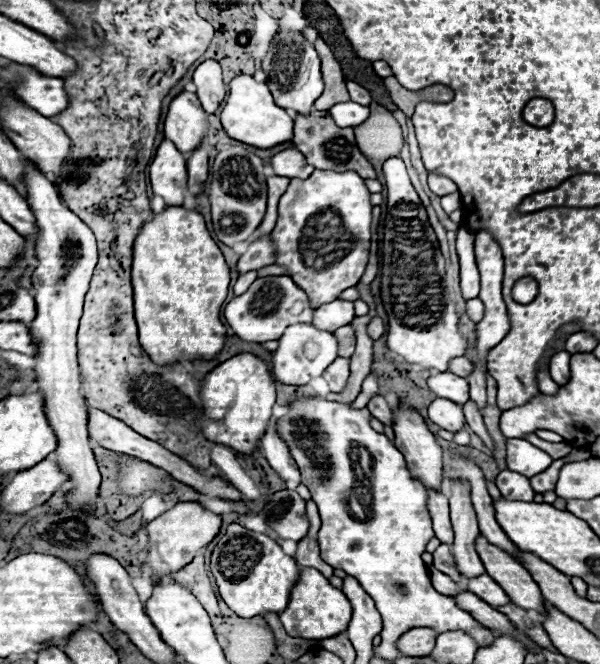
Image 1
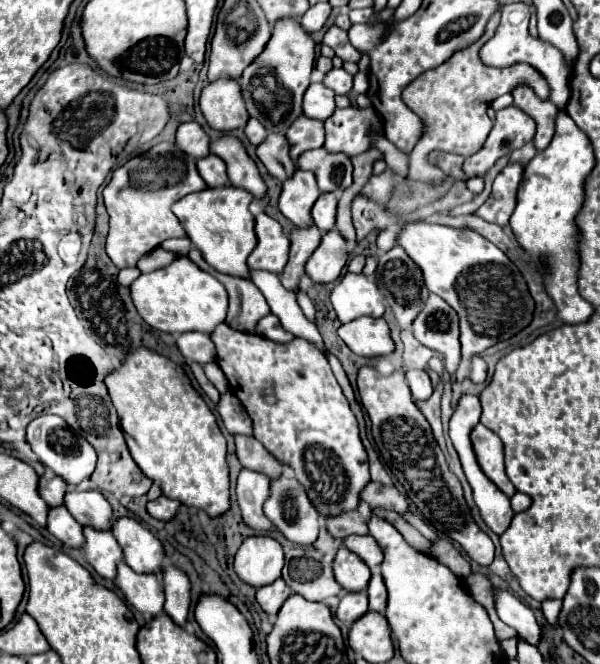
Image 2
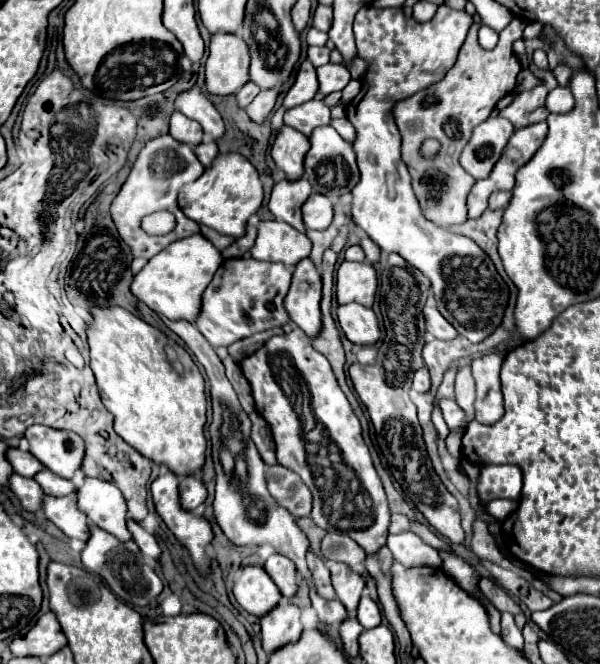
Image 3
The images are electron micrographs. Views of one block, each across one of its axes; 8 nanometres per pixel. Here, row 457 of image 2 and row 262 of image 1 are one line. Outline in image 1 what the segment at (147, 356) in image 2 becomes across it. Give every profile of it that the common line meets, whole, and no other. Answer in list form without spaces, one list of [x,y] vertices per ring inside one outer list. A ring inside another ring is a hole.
[[[166,206],[160,214],[154,214],[148,222],[144,222],[144,226],[140,228],[136,240],[134,240],[134,252],[132,252],[132,288],[134,288],[134,316],[136,316],[136,324],[138,324],[138,334],[140,334],[140,344],[142,348],[152,356],[152,360],[156,360],[156,364],[174,364],[184,360],[194,360],[194,358],[202,358],[202,360],[212,360],[216,358],[216,354],[222,350],[224,346],[224,334],[226,328],[220,322],[220,308],[226,300],[228,294],[228,284],[230,284],[230,268],[226,266],[224,254],[218,248],[218,244],[212,240],[204,216],[198,210],[186,210],[182,206]]]

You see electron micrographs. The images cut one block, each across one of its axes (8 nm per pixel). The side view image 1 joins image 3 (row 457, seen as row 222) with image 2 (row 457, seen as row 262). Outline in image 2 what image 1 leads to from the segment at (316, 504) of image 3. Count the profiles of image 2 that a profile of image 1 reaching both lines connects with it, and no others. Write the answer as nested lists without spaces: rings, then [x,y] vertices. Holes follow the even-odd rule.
[[[226,322],[210,334],[216,346],[216,364],[226,374],[230,390],[240,398],[242,406],[254,422],[254,436],[280,462],[292,466],[298,482],[306,488],[308,498],[324,514],[340,514],[354,510],[360,502],[360,490],[370,482],[368,456],[358,436],[358,422],[348,406],[348,400],[338,386],[326,356],[310,342],[294,338],[290,344],[276,344],[264,336],[232,330]]]

